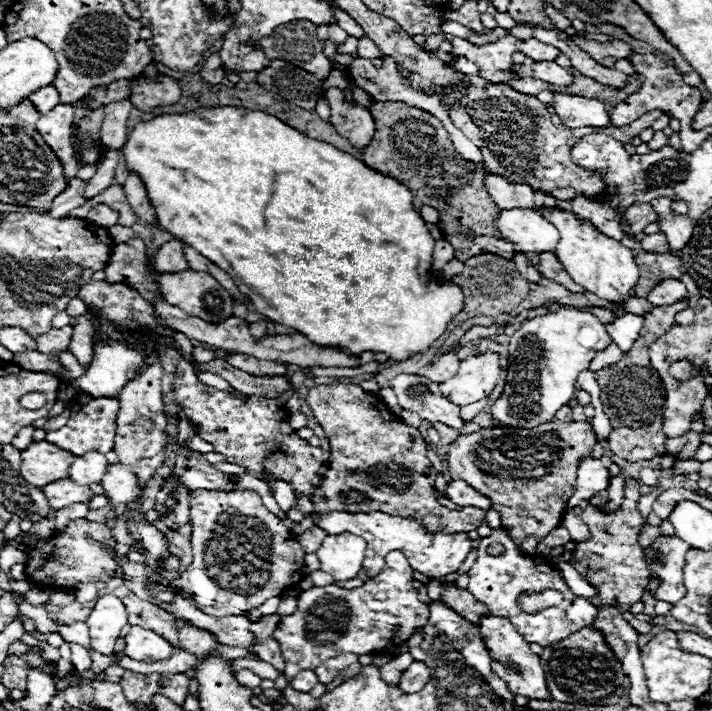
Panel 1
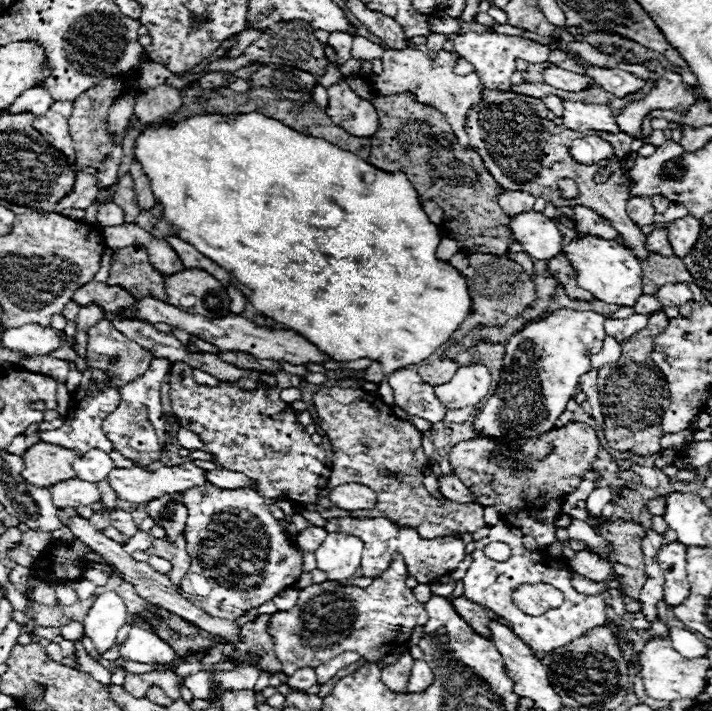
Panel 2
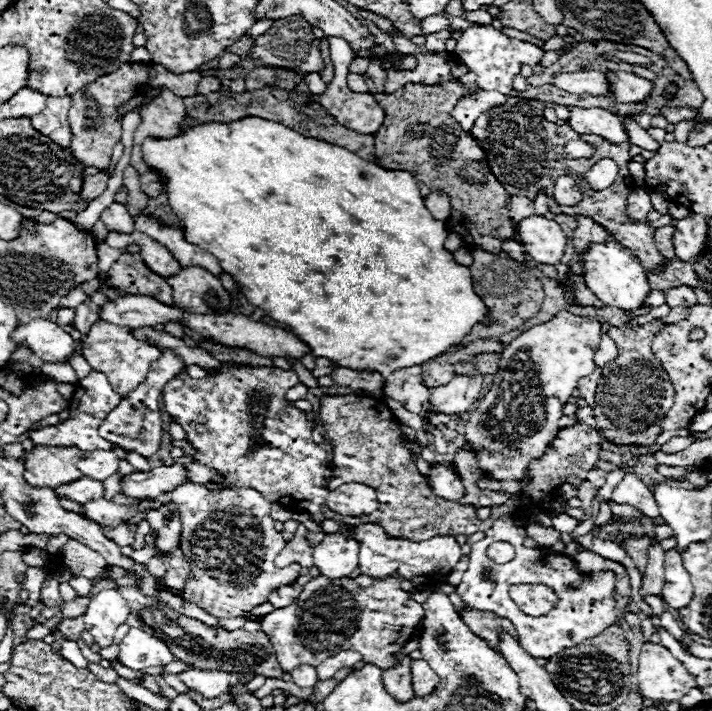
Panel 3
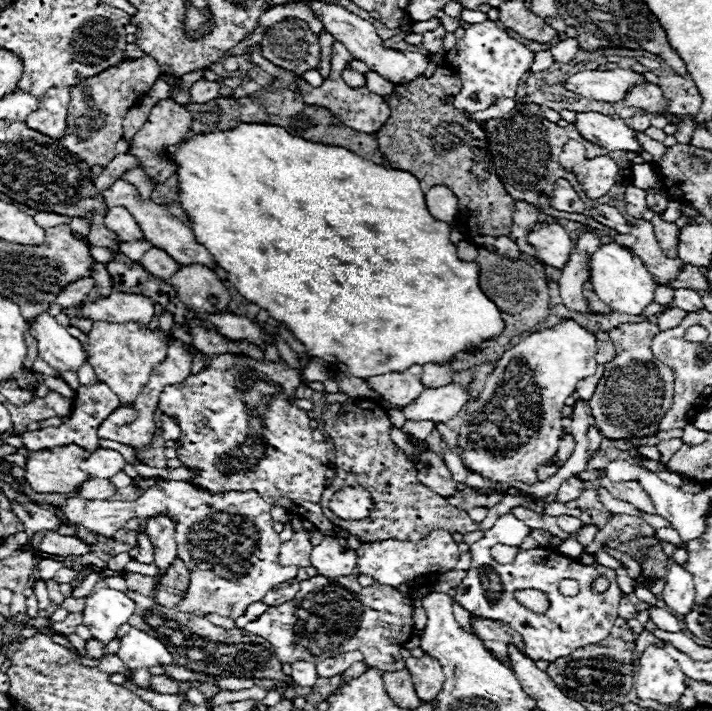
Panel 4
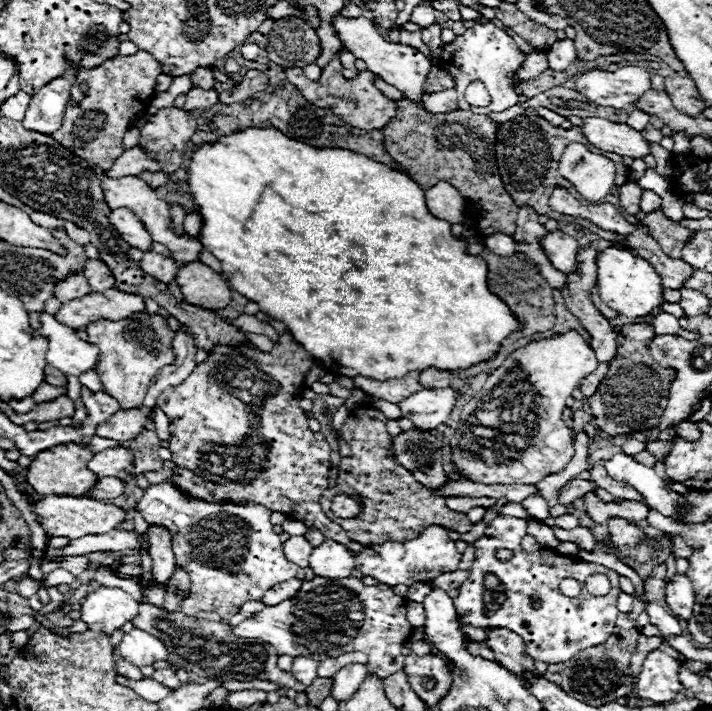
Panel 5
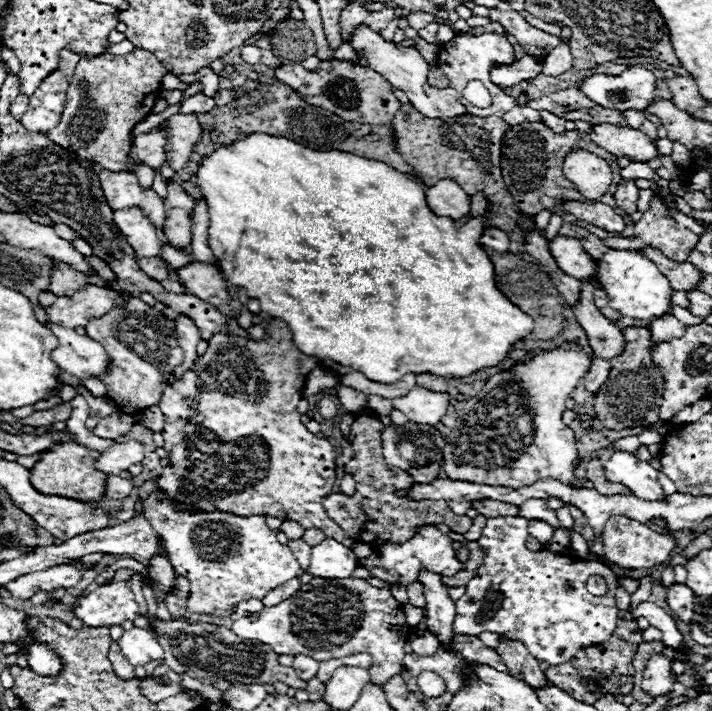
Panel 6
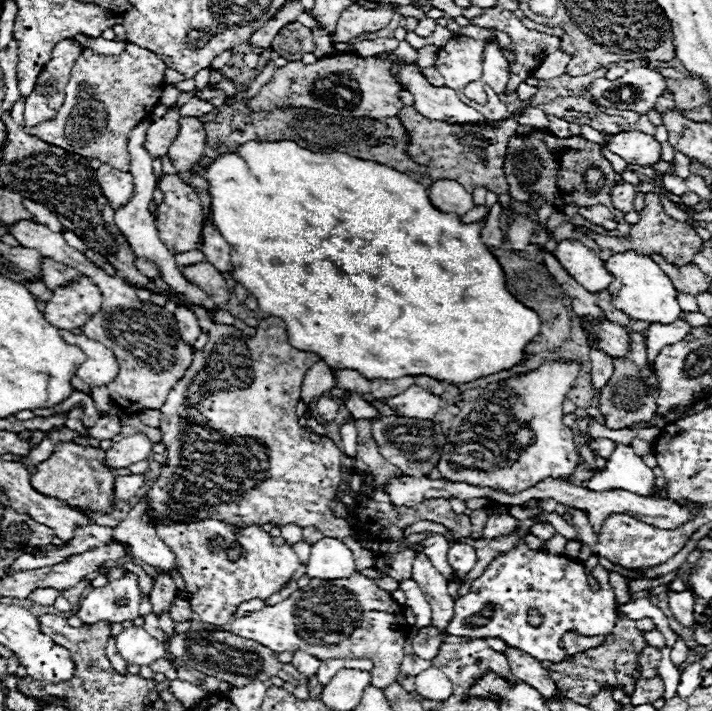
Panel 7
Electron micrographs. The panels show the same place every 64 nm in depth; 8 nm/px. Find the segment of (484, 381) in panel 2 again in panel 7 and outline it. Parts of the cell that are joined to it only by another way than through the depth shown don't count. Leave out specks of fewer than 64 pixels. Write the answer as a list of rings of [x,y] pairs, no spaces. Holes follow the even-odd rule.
[[[410,386],[410,390],[394,398],[388,398],[386,404],[406,418],[434,420],[434,416],[440,410],[440,396],[434,396],[420,386]]]

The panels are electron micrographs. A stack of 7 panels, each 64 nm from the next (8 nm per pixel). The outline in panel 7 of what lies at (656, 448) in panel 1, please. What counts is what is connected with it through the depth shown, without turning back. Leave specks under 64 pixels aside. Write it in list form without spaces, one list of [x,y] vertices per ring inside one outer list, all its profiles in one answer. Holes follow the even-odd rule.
[[[628,332],[628,336],[630,352],[624,358],[614,358],[614,374],[610,382],[600,390],[598,408],[604,416],[604,424],[610,430],[622,430],[640,422],[650,422],[656,416],[656,398],[660,392],[660,384],[656,372],[648,366],[646,336],[644,332]]]

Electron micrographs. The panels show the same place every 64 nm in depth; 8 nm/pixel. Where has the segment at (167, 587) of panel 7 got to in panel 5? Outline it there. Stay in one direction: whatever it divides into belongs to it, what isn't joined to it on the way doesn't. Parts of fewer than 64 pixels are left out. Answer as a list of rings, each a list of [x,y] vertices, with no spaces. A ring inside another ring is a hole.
[[[150,526],[148,528],[150,540],[150,556],[152,556],[152,578],[156,582],[168,582],[170,574],[174,572],[174,552],[172,552],[172,536],[166,526]]]

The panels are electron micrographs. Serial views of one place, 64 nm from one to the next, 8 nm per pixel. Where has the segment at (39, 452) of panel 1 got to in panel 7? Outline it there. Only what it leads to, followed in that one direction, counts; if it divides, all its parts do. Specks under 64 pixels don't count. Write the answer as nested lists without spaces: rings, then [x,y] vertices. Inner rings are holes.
[[[62,442],[54,446],[54,452],[48,460],[34,466],[30,482],[40,494],[54,496],[86,512],[108,510],[114,504],[114,494],[112,494],[114,476],[112,470],[106,470],[106,466],[102,466],[102,458],[104,458],[104,450],[80,446],[74,442]]]

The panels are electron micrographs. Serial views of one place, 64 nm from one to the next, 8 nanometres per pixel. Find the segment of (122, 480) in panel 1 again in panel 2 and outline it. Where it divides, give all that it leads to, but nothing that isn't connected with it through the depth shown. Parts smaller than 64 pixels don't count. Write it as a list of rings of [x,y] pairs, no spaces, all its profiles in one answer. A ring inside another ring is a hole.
[[[178,464],[178,466],[170,466],[170,468],[164,466],[156,474],[144,472],[138,466],[112,468],[110,474],[106,476],[106,480],[110,482],[118,500],[126,500],[126,502],[134,502],[134,504],[154,500],[154,498],[158,498],[162,494],[168,494],[168,492],[182,492],[182,490],[188,490],[188,488],[194,488],[194,486],[206,486],[208,484],[206,470],[196,466],[196,464]]]

